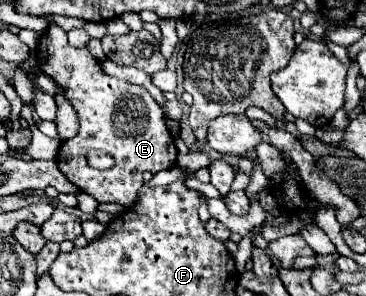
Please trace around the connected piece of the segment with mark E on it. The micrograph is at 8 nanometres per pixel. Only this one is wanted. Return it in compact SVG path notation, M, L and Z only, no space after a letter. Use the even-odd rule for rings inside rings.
M50 24L38 42L38 66L44 74L66 88L66 96L76 108L80 120L76 138L62 142L58 150L56 162L62 174L98 202L116 202L126 208L134 206L144 184L142 174L146 170L152 174L168 170L176 164L178 156L158 102L146 88L108 76L88 50L70 46L66 32L58 24ZM88 150L108 152L114 158L114 166L108 170L92 168L86 156Z

